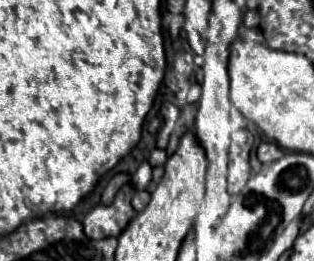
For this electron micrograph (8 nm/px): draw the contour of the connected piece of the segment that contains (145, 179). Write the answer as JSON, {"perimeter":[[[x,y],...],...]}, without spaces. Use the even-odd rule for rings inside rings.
{"perimeter":[[[143,162],[143,164],[137,168],[137,172],[133,174],[131,184],[133,184],[137,190],[145,190],[149,182],[151,182],[151,166],[149,166],[147,162]]]}

